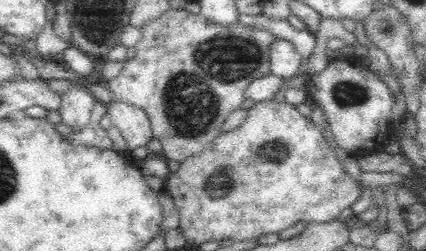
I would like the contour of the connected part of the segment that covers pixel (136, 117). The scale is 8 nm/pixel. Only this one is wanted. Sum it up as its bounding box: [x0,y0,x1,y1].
[104,100,153,153]

